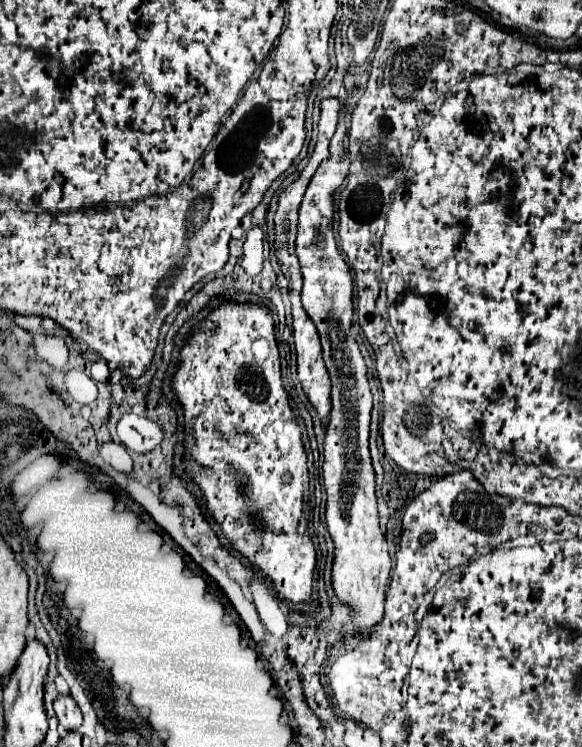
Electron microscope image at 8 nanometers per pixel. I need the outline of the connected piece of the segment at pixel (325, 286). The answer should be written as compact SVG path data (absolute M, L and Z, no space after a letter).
M342 112L338 128L330 140L330 158L326 158L312 176L308 190L302 198L298 212L298 238L296 254L300 260L304 288L302 306L318 328L324 362L332 378L332 414L324 440L324 466L322 478L326 486L326 524L334 540L334 566L332 586L336 596L354 608L354 626L368 632L384 616L384 592L392 560L388 554L386 538L380 530L378 502L376 502L376 476L370 458L370 412L372 394L366 378L364 358L358 346L348 346L348 330L352 326L352 276L338 250L328 250L328 234L332 232L334 202L332 194L342 186L348 176L350 158L344 148L346 114Z

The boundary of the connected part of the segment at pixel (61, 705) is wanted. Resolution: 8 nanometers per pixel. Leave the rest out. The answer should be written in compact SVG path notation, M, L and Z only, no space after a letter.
M70 694L58 696L54 700L54 710L62 730L78 730L78 726L82 724L82 712Z

